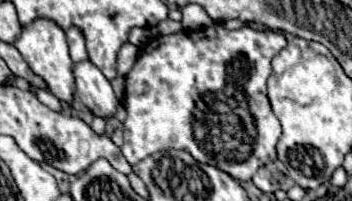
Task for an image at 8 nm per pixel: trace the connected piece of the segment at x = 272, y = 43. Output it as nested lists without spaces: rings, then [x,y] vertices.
[[[221,24],[201,30],[181,30],[169,36],[155,36],[139,52],[131,72],[125,76],[127,118],[123,122],[125,142],[121,146],[129,164],[137,164],[145,156],[159,150],[185,150],[197,162],[217,166],[235,180],[251,180],[257,168],[275,160],[275,144],[281,136],[281,126],[267,98],[267,78],[271,74],[271,58],[287,44],[285,36],[275,30],[259,30],[245,26],[227,30]]]

